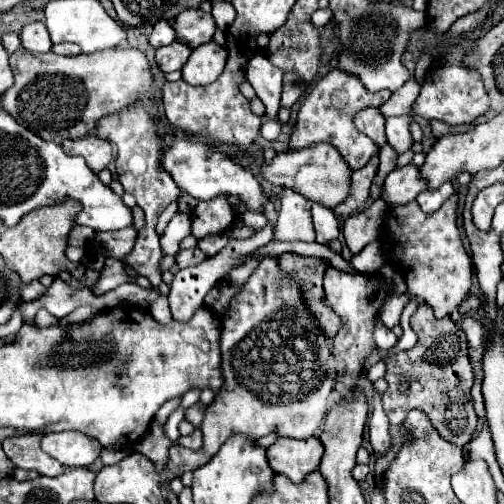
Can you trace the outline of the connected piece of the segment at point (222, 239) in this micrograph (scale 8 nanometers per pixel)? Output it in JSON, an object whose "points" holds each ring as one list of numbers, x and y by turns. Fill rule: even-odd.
{"points":[[225,233,219,235,207,236,199,241,199,249,207,256,216,255,227,244,227,235]]}

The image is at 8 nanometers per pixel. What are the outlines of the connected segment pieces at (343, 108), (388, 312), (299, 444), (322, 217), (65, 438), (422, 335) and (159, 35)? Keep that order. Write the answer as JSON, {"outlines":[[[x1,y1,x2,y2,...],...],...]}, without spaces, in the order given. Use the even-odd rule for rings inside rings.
{"outlines":[[[333,69,323,79,313,83,309,95,303,99,301,111,297,115,297,125,289,141,289,149,303,149,321,141,329,141,331,145,341,147,341,153,346,155,346,161,353,170,363,168,373,155,379,153,379,147,375,145,373,149,373,141,355,127,353,117,365,107,381,107,389,97,389,91,369,93,355,75,343,69]],[[391,293,391,295,387,297,383,309,381,309,381,315,379,315,381,323,383,323,385,327,389,327,389,329,393,329,395,325,399,325,399,319,401,319,401,313,403,313,407,301,409,301,407,295]],[[277,437,273,445,267,449,267,463,273,467,275,473,289,477,293,483,305,479,307,473,319,467,323,445,317,437,307,439,291,439,291,437]],[[313,203,313,225,315,225,315,233,317,233,315,241,321,245,327,245,339,237,337,217,333,215,331,209,327,209,319,203]],[[79,431,47,433,43,435,41,447,61,465,77,465,77,467,91,465,103,449,103,445,99,445,93,437]],[[423,303,413,315,411,315,411,329,417,333,419,341,413,349,397,353,393,359,387,361,387,391,383,393,383,409,391,421,391,437,405,439,403,423,411,409,423,411,433,427,439,431,443,439,457,447,465,447,477,429,475,423,475,411,471,403,471,385,475,379,471,361,467,357,467,339,461,329,455,327,455,323,447,319,435,319,433,309],[407,379,409,389,399,391,399,383]],[[165,19,157,21,155,27,153,27,153,33,151,33,151,37,149,37,151,47,159,49,159,47,169,45,169,43,173,43,173,41,175,41,175,31,173,31,173,27,171,27]]]}

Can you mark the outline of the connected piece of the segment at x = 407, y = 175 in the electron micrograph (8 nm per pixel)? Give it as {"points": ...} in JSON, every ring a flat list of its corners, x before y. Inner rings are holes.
{"points":[[405,165,397,167,391,171,383,183,383,193,381,199,395,207,395,205,407,205,413,201,421,191,425,189,423,179,419,177,419,167,415,165]]}

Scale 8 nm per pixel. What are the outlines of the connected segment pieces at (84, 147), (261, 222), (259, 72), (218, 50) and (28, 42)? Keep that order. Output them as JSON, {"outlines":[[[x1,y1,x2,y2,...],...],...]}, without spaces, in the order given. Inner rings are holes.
{"outlines":[[[87,135,87,137,77,139,77,141,67,139,61,143,61,147,67,155,81,155,93,173,107,169,109,161,113,157,111,155,111,143,105,139,99,139,95,135]],[[245,211,243,213,243,223,255,231,261,231,265,225,267,225,267,219,263,213,251,213,251,211]],[[255,55,247,65,247,81,255,89,257,97,267,107,267,117,275,119,281,101,281,79,283,71,279,71,265,55]],[[215,41,199,45,197,49,193,49,193,53,189,55,187,63,181,69,183,81,193,87,209,85,223,73,225,61,227,61,227,51]],[[29,23,21,29,21,45,33,53,47,53,51,51,51,39,43,23]]]}

